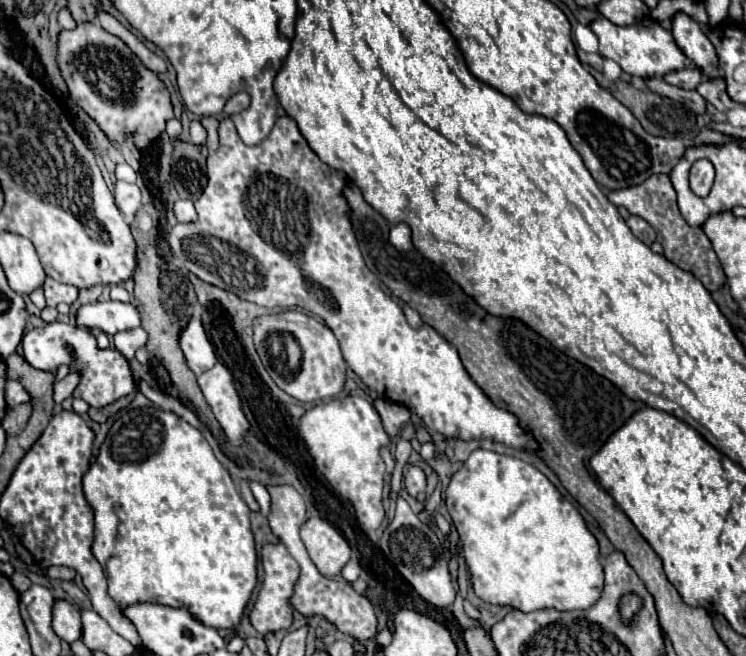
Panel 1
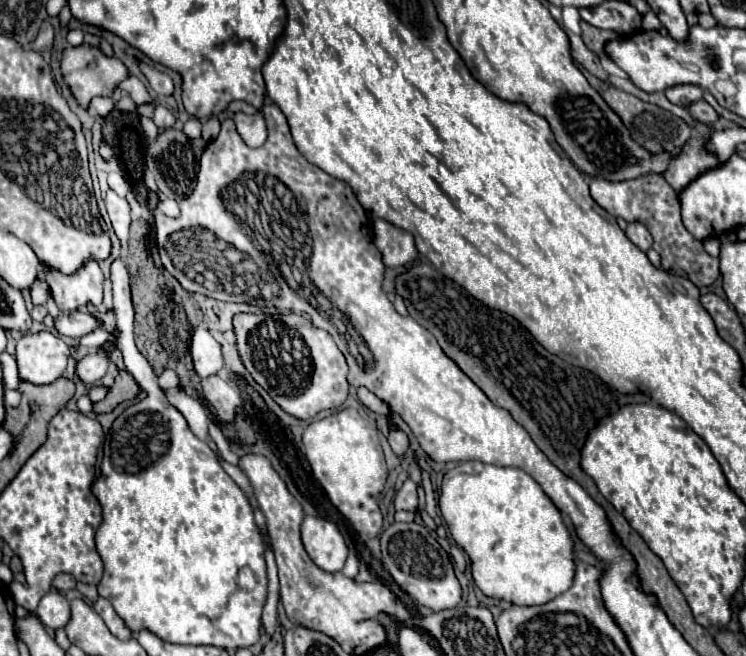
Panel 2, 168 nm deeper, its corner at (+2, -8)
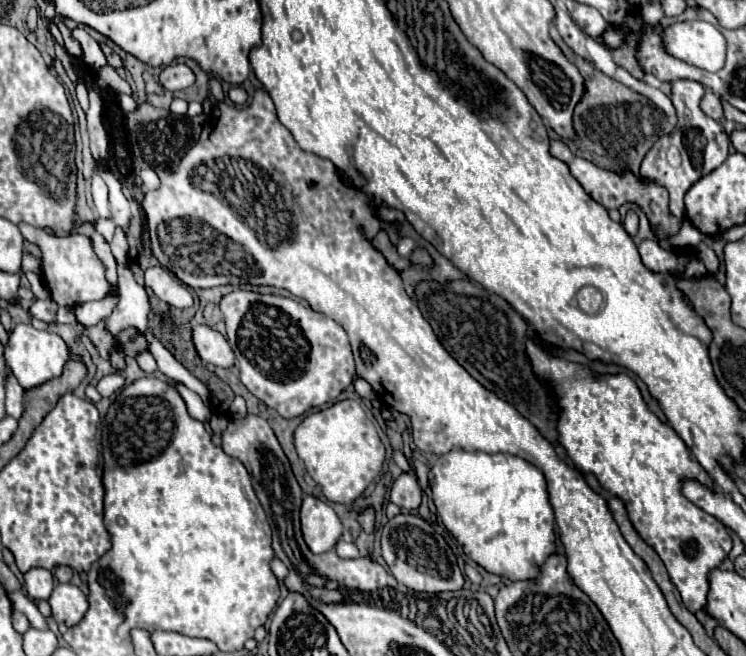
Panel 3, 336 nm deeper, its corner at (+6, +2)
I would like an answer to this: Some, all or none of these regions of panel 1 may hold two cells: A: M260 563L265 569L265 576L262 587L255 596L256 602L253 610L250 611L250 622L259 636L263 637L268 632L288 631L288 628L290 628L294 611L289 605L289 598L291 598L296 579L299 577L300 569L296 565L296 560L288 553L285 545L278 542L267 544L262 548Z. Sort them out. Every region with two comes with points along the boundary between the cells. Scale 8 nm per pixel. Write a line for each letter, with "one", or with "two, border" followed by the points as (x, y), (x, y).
A: one

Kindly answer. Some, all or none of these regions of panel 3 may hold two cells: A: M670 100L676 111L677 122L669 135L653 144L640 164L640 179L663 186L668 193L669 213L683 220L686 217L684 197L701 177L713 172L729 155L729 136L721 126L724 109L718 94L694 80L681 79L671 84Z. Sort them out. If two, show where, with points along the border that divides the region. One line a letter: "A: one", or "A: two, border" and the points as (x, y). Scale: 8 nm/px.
A: two, border (706, 89), (699, 106), (709, 116), (720, 122)

